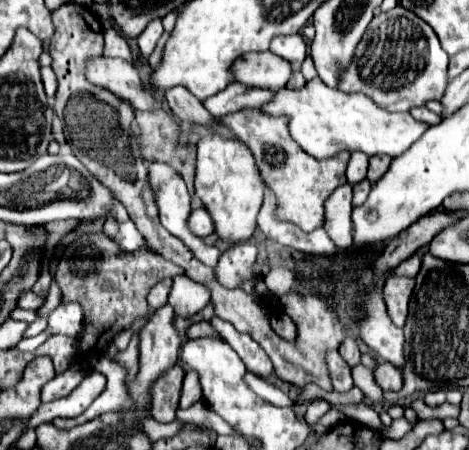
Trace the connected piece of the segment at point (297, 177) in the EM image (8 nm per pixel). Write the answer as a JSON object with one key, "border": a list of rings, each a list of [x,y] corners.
{"border":[[[245,108],[239,112],[227,114],[221,118],[221,122],[233,134],[237,134],[237,138],[253,152],[255,162],[263,174],[263,180],[277,196],[281,218],[293,218],[293,224],[297,224],[303,232],[311,232],[319,228],[325,220],[323,202],[337,186],[347,182],[345,166],[349,160],[349,152],[343,150],[333,158],[315,160],[313,156],[303,152],[301,146],[297,146],[297,142],[291,138],[285,118],[263,114],[257,108]]]}

